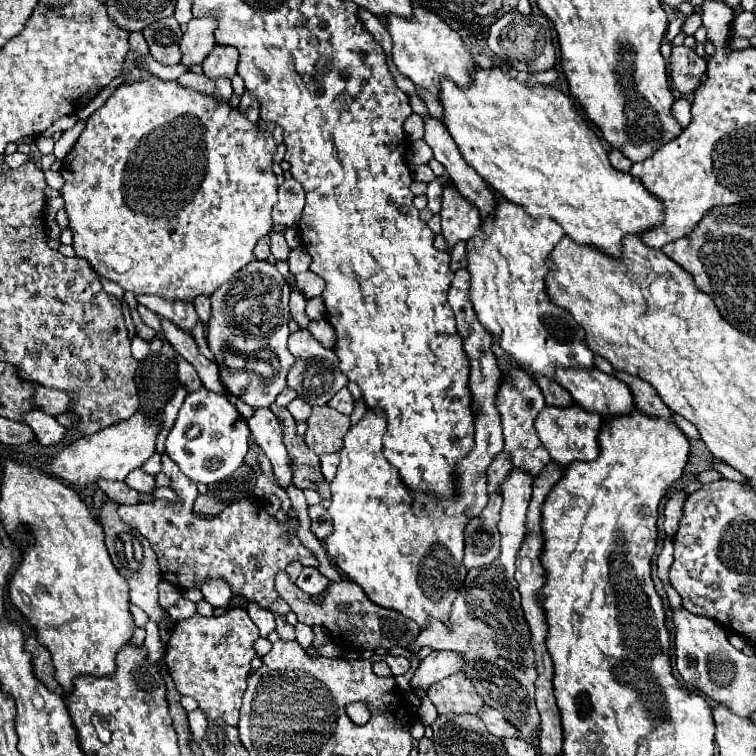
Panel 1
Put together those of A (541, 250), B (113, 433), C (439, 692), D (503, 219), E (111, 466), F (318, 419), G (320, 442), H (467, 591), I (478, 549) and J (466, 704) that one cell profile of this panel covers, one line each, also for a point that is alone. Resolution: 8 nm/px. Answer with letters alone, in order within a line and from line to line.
A D
B E
C J
F G
H
I

